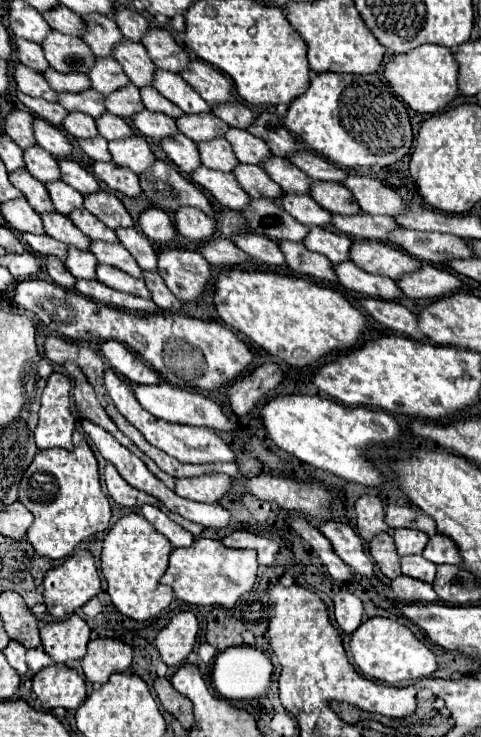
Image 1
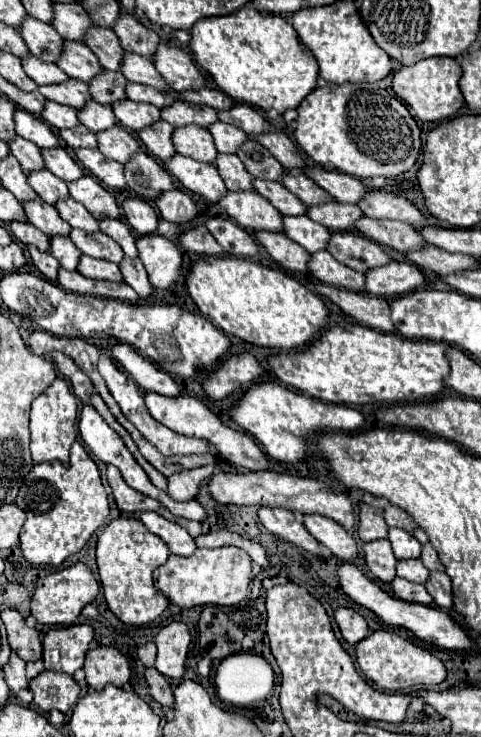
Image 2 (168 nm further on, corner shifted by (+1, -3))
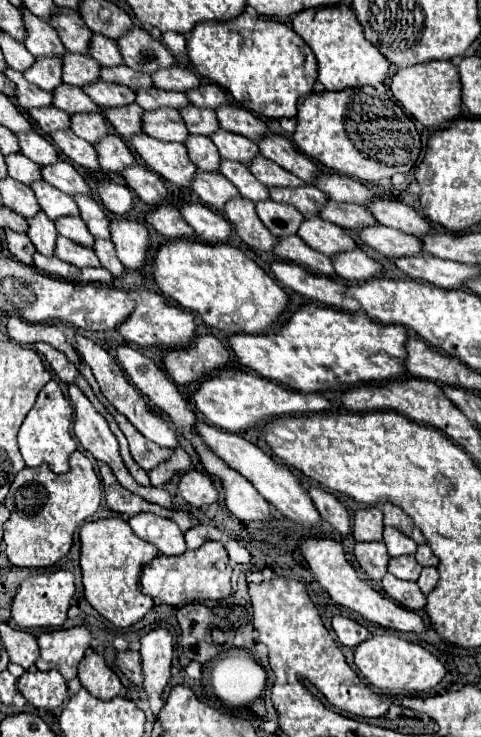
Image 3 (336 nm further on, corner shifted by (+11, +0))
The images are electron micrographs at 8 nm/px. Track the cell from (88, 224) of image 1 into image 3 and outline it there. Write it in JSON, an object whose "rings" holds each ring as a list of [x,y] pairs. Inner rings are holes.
{"rings":[[[45,180],[33,182],[33,184],[31,184],[31,190],[35,192],[41,210],[43,210],[51,220],[57,220],[57,218],[61,218],[61,216],[77,216],[77,214],[79,214],[75,200],[73,200],[69,194],[63,194],[61,190],[53,188],[53,186],[47,184]]]}

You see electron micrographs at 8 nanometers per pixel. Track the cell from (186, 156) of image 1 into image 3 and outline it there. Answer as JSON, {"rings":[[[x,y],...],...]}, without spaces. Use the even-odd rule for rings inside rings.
{"rings":[[[127,104],[125,108],[113,108],[113,110],[103,110],[101,114],[105,116],[105,120],[117,130],[119,136],[123,136],[125,140],[129,140],[133,134],[137,134],[141,130],[141,106]]]}

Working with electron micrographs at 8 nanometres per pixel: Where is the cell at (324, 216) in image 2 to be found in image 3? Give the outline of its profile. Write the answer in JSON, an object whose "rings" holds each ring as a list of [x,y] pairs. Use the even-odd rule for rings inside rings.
{"rings":[[[299,186],[299,188],[269,188],[271,200],[285,202],[295,206],[303,216],[319,214],[327,196],[315,186]]]}

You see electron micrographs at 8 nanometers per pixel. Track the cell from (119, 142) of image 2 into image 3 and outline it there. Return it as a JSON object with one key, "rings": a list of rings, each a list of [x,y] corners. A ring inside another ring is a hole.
{"rings":[[[81,112],[77,116],[71,116],[71,130],[79,138],[95,144],[107,134],[107,124],[99,112]]]}

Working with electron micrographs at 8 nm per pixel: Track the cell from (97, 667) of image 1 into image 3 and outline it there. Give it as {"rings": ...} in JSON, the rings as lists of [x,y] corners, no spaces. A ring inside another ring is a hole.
{"rings":[[[91,652],[79,664],[79,680],[83,688],[87,688],[93,696],[101,700],[111,700],[119,696],[123,684],[117,674],[105,664],[103,656]]]}

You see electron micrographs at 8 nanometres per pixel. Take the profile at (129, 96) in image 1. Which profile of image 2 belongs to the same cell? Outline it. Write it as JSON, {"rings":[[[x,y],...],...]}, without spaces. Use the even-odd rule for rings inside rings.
{"rings":[[[103,71],[89,83],[93,99],[101,105],[113,105],[117,101],[127,99],[125,85],[127,79],[123,79],[123,73],[115,73],[115,71]]]}

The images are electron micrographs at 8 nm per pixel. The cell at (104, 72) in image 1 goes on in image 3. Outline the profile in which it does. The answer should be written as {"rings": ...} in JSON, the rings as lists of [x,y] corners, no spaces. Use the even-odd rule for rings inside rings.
{"rings":[[[25,6],[19,8],[21,14],[23,14],[23,20],[25,20],[25,48],[33,54],[33,56],[59,56],[63,58],[63,54],[67,52],[63,46],[61,46],[61,40],[57,36],[57,32],[47,24],[43,22],[41,18],[33,16]]]}

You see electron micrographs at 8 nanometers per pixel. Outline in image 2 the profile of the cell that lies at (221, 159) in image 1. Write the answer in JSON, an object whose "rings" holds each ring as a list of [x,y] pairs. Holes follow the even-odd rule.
{"rings":[[[179,127],[173,133],[173,143],[177,153],[191,157],[195,161],[201,163],[209,163],[213,165],[217,159],[217,151],[215,151],[215,143],[211,139],[211,133],[203,127]]]}

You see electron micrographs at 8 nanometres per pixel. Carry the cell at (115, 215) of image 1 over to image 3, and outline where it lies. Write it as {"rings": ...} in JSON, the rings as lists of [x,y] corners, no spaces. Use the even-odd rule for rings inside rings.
{"rings":[[[59,158],[57,164],[51,166],[41,166],[41,176],[45,182],[53,184],[61,192],[75,196],[75,194],[91,194],[87,182],[81,178],[81,174],[65,160]]]}

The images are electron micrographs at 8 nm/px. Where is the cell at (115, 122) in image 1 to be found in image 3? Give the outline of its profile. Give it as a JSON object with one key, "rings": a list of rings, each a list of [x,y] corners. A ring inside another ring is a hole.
{"rings":[[[59,84],[53,92],[53,104],[55,108],[67,112],[67,114],[77,114],[77,112],[97,112],[97,104],[85,96],[81,88],[73,88],[69,84]]]}

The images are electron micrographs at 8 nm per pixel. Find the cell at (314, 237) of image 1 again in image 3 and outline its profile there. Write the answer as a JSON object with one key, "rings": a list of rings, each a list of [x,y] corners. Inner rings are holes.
{"rings":[[[261,200],[255,204],[255,212],[259,220],[269,228],[275,236],[295,234],[299,224],[305,220],[297,208],[289,208],[289,204],[277,204],[273,200]]]}

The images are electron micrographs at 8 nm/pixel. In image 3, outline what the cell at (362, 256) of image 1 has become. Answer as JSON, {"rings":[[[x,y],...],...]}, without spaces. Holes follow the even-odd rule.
{"rings":[[[307,216],[305,222],[301,224],[301,228],[297,230],[297,236],[307,246],[311,246],[313,250],[317,250],[325,256],[333,256],[333,254],[357,248],[355,240],[341,226],[325,222],[319,216]]]}

